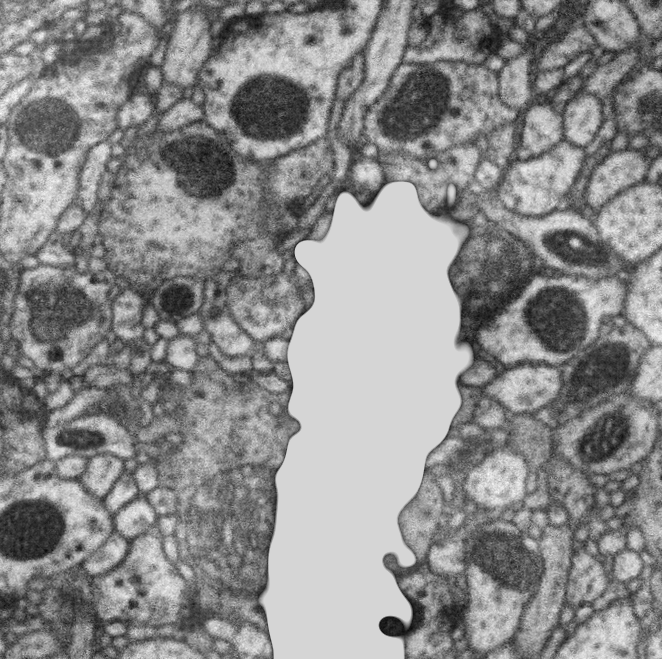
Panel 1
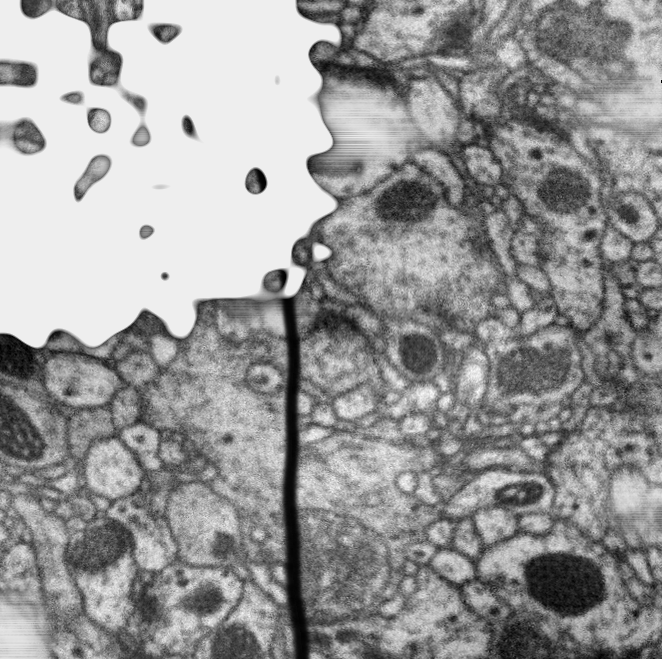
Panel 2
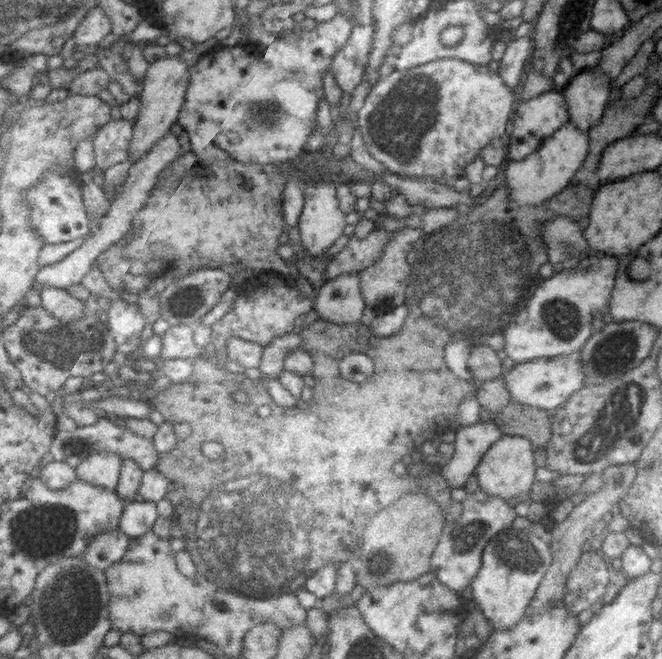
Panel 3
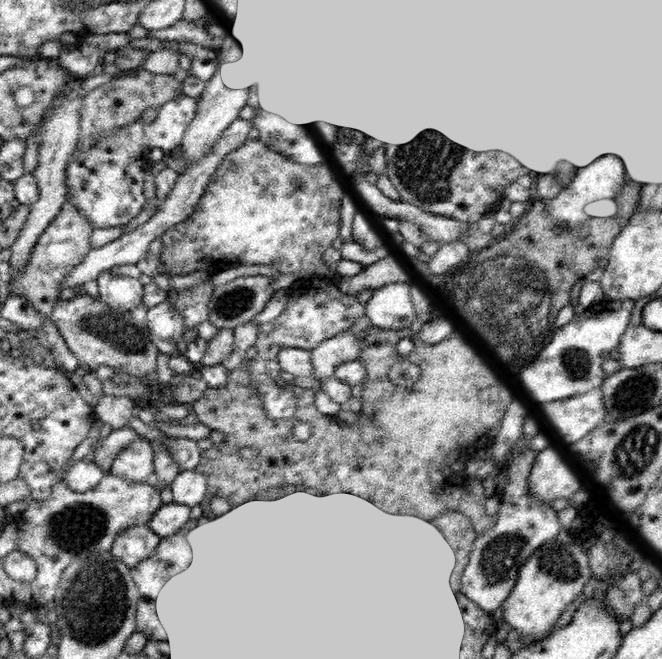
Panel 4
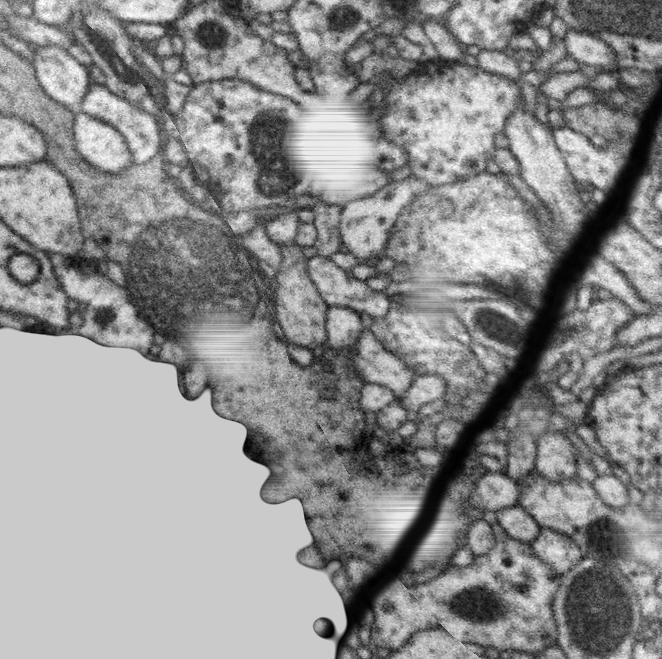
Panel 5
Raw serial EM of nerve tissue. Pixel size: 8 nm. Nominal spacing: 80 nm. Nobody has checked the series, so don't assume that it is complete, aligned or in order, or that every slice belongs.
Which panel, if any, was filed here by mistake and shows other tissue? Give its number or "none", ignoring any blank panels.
none

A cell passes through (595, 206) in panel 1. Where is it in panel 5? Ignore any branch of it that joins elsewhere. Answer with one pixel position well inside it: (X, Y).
(5, 141)

